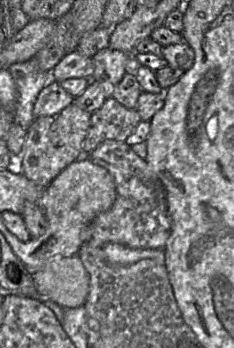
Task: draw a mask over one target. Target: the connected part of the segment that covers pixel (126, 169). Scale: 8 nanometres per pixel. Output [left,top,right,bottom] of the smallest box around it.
[83,140,171,249]

